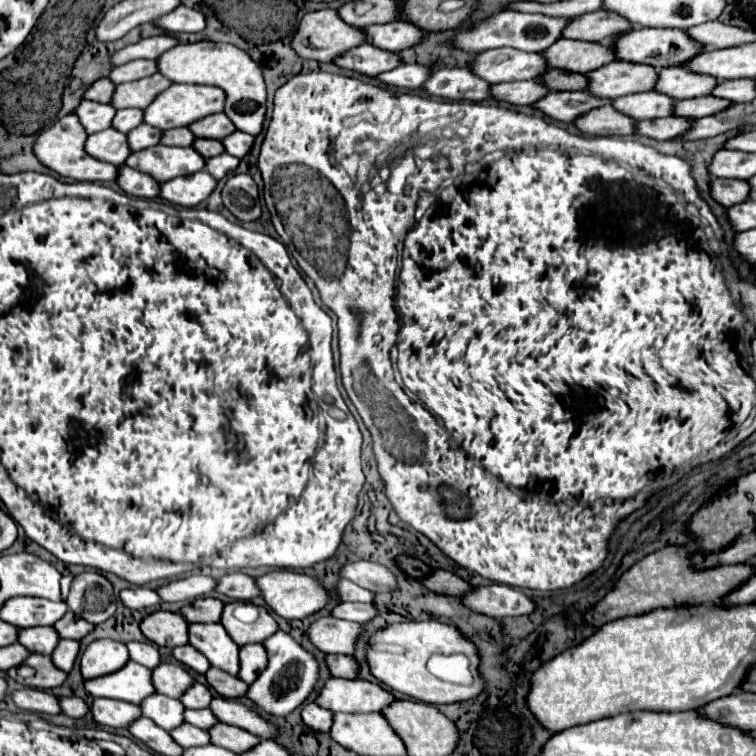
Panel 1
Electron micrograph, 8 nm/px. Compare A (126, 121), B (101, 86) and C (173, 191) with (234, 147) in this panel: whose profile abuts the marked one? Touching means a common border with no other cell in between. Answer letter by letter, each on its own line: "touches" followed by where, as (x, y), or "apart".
A: apart
B: apart
C: apart

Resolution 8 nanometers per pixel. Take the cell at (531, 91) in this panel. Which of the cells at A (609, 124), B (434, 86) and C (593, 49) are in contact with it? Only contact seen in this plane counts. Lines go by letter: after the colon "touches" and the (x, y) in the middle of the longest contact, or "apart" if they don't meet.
A: apart
B: touches (490, 91)
C: apart

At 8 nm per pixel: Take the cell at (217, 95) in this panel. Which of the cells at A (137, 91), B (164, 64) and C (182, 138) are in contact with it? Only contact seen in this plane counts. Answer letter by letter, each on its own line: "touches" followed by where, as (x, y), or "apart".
A: touches (156, 95)
B: touches (207, 85)
C: touches (175, 128)

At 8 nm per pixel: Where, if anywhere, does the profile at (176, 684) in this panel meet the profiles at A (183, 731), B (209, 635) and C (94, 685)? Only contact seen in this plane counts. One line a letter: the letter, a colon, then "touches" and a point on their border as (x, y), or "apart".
A: apart
B: apart
C: touches (151, 682)

